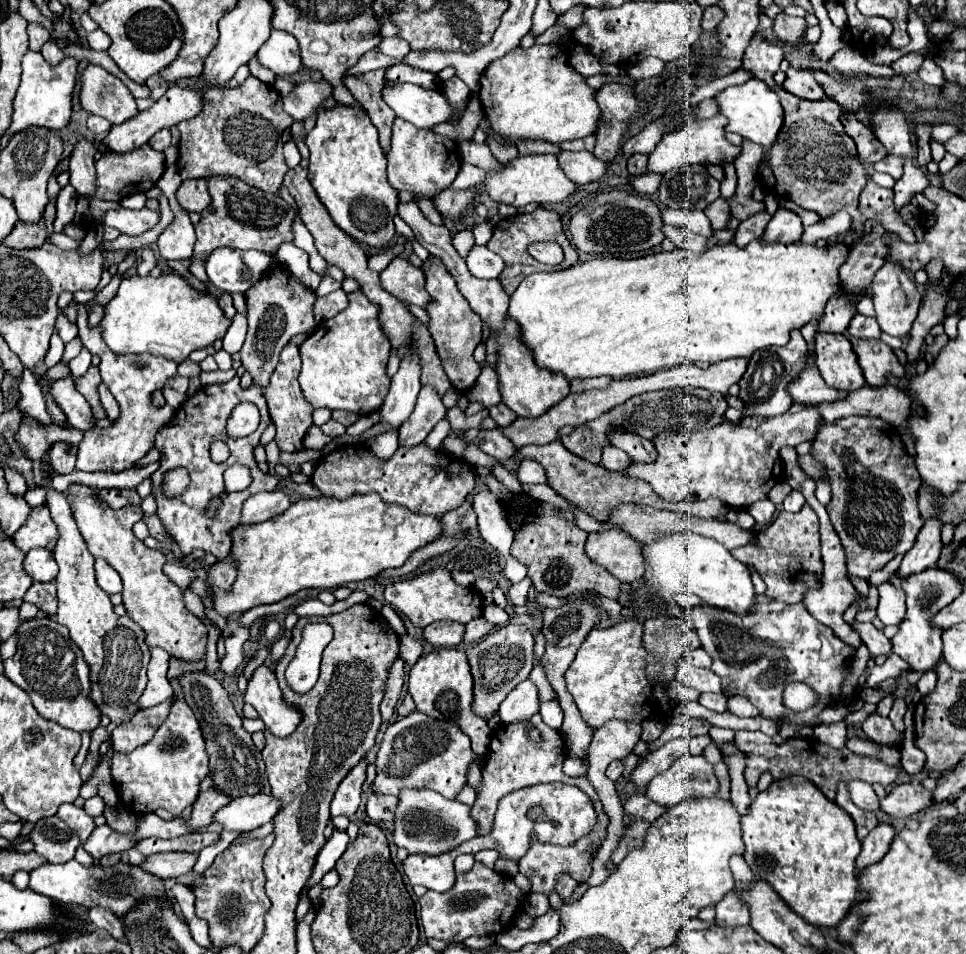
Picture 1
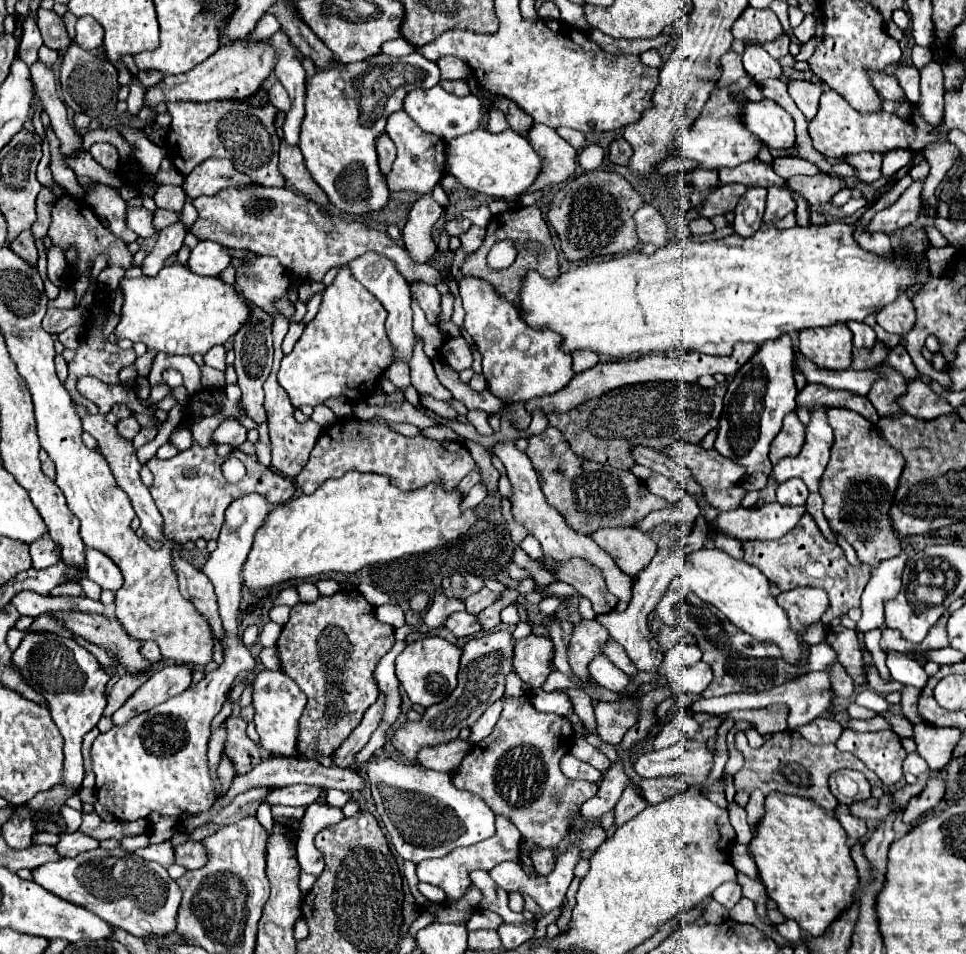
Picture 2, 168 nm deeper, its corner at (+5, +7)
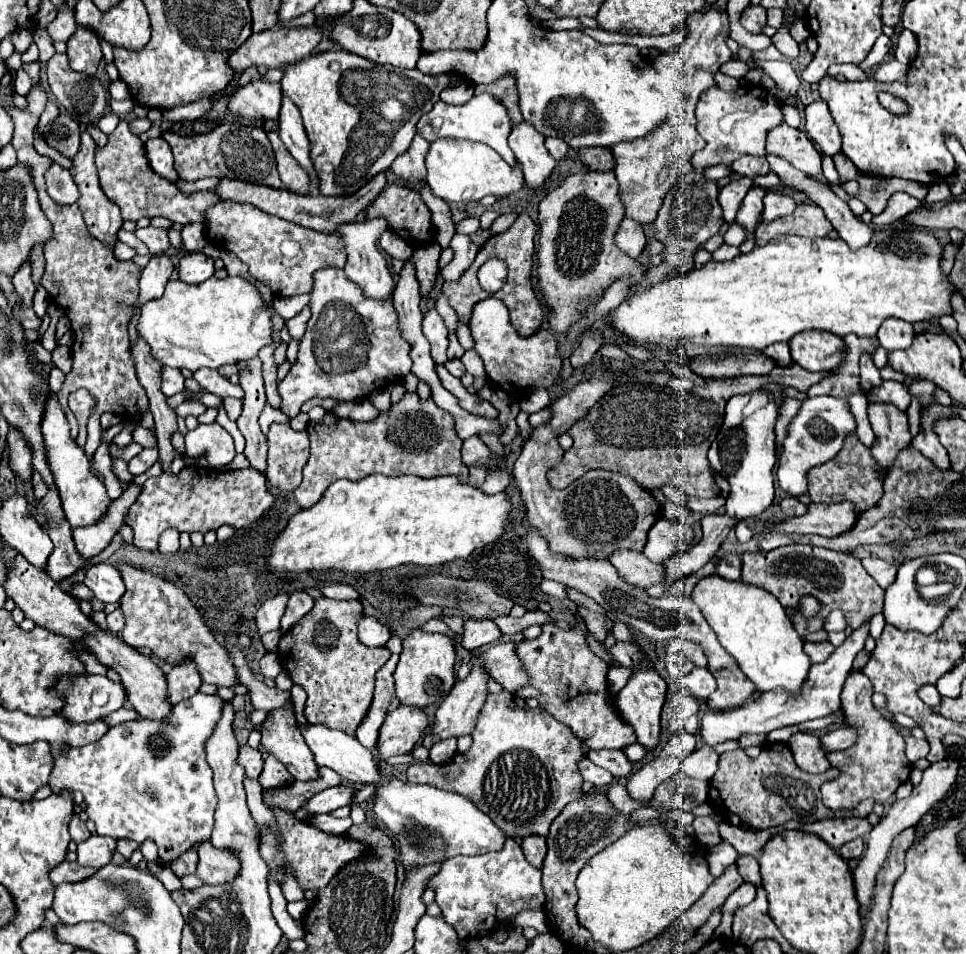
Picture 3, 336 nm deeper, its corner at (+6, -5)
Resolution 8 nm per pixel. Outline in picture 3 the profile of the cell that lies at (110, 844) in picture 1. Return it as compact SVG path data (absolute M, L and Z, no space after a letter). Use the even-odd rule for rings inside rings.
M76 815L70 821L70 835L72 835L72 841L76 841L76 843L82 843L82 841L86 841L86 837L90 837L86 823L82 823Z

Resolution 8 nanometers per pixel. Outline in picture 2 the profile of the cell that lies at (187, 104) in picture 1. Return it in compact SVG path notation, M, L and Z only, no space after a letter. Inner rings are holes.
M249 37L229 41L229 43L223 43L221 49L217 49L207 61L203 61L195 69L183 75L169 75L157 85L149 87L145 101L155 107L163 99L167 103L175 103L175 101L207 103L215 99L245 99L259 89L261 81L269 77L269 73L275 69L275 63L277 63L275 49L267 41L255 43L255 41L249 41Z

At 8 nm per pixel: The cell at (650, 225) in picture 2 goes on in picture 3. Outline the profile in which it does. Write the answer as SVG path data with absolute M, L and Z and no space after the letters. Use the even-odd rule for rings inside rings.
M622 221L618 233L616 233L616 245L628 253L632 259L638 259L642 249L646 247L646 235L644 235L644 227L638 225L638 221Z

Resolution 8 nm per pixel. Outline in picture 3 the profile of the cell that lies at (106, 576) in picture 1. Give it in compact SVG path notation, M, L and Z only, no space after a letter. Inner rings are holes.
M96 563L86 569L84 585L94 591L102 603L116 603L124 595L124 581L116 567L108 563Z

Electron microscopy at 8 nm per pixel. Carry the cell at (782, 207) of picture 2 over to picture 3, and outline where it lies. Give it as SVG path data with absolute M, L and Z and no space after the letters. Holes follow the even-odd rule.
M768 191L764 197L764 213L762 213L762 221L770 223L778 217L786 217L790 213L794 213L796 203L794 199L784 193L784 191Z

